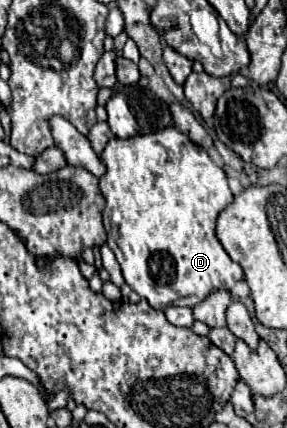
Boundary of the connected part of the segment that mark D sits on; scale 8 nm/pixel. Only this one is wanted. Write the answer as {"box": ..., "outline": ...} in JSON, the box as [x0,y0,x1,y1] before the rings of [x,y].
{"box":[99,126,243,310],"outline":[[[167,126],[165,130],[125,140],[111,138],[101,152],[101,162],[107,168],[99,178],[106,202],[102,220],[109,238],[107,246],[119,262],[125,282],[153,308],[165,310],[179,298],[191,294],[195,300],[203,300],[211,290],[231,290],[233,284],[243,278],[243,268],[227,256],[215,236],[215,220],[233,200],[227,176],[187,134],[175,126]]]}

